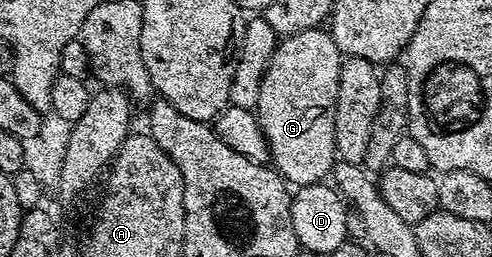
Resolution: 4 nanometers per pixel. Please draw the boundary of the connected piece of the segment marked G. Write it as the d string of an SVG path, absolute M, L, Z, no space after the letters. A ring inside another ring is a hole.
M321 28L283 36L274 46L274 53L260 83L256 112L270 148L270 161L282 180L294 187L317 185L331 176L336 164L334 151L334 112L338 102L340 67L344 54L338 50L329 32Z

